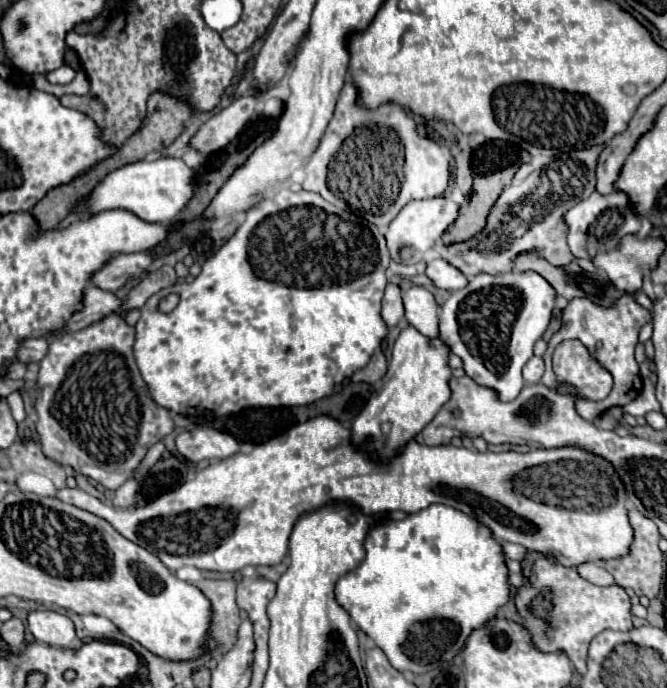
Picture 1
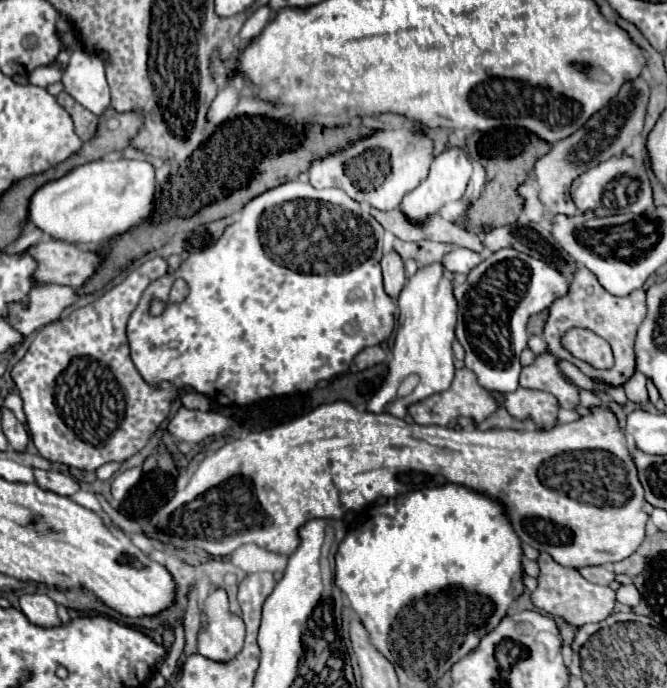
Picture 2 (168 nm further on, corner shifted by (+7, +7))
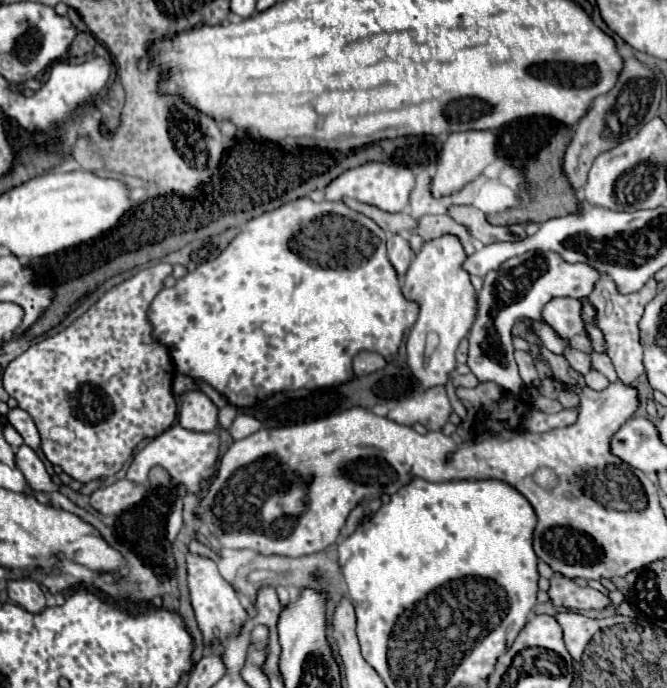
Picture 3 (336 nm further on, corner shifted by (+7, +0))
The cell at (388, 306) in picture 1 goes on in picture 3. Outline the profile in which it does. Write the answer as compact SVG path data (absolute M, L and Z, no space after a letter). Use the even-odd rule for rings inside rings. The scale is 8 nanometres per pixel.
M392 235L388 237L388 259L392 261L392 267L396 269L398 277L404 277L410 261L412 261L412 249L402 235Z

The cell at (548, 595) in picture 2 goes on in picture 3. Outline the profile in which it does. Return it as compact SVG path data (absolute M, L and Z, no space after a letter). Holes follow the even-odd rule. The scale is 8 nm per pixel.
M558 575L550 579L548 595L556 607L564 607L564 609L598 609L600 611L612 605L608 595L592 587L582 589L572 579L558 577Z

